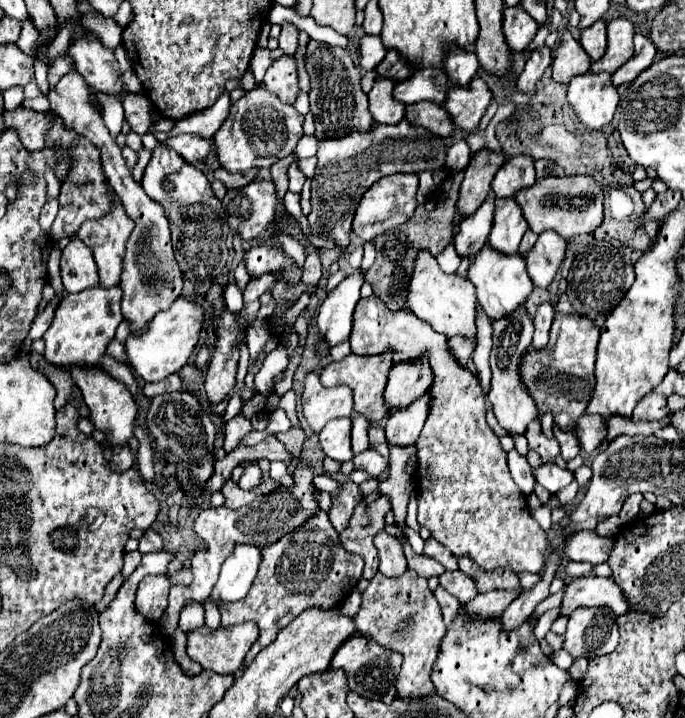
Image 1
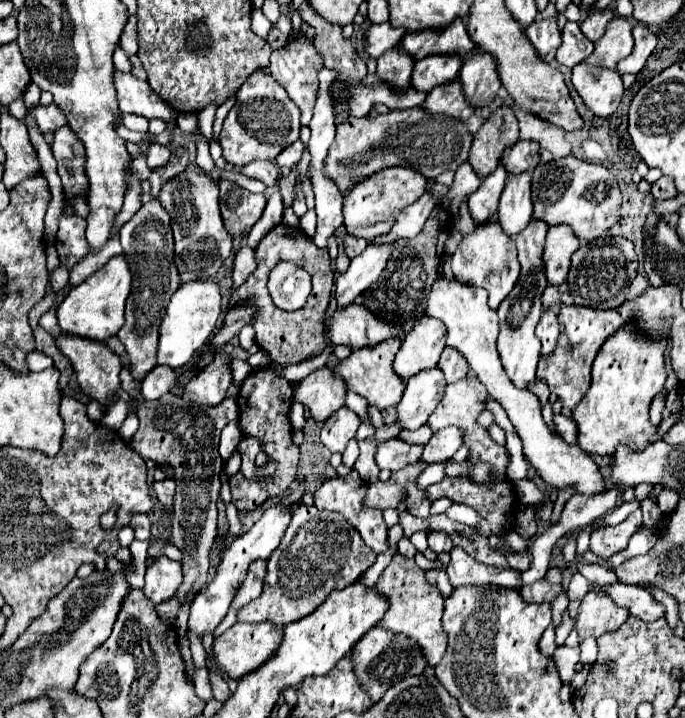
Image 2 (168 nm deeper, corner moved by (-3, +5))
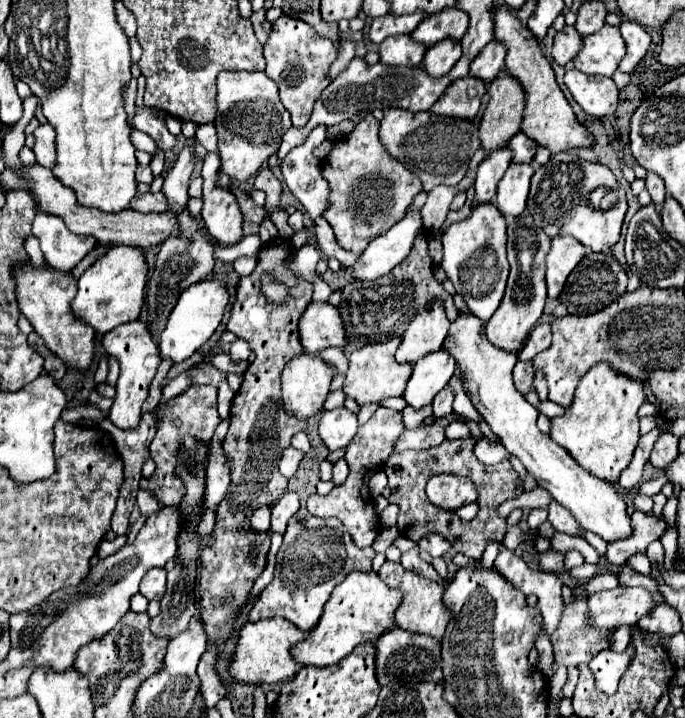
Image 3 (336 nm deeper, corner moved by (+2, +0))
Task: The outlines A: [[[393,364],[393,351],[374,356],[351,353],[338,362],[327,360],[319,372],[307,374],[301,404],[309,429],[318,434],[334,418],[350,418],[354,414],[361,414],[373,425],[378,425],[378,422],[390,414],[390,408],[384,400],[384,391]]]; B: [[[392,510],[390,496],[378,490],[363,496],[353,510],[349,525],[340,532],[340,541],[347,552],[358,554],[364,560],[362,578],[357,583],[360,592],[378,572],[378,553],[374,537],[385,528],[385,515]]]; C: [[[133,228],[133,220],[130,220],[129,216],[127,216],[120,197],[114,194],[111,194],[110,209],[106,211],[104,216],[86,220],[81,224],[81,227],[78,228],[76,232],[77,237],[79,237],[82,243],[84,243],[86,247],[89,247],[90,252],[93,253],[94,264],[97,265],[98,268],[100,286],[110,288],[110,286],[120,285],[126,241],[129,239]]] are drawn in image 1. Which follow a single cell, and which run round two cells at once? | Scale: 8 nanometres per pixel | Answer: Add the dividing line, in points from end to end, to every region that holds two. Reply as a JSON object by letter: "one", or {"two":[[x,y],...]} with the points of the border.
{"A":{"two":[[319,372],[320,382],[327,387],[339,384],[348,387],[352,392],[355,413]]},"B":"one","C":"one"}

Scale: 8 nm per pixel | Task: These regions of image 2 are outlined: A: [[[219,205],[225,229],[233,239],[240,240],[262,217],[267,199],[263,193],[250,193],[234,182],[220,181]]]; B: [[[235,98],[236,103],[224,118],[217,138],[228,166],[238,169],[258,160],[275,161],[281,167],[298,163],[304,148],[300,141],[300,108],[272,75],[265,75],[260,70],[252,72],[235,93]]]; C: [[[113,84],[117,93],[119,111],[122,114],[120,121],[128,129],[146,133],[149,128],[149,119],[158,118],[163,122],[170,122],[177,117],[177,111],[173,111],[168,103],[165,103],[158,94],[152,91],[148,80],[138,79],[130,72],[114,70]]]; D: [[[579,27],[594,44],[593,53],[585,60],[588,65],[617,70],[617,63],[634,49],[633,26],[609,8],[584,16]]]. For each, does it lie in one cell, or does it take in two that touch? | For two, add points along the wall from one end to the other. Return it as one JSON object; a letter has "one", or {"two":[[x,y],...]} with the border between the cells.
{"A":"one","B":{"two":[[299,139],[286,146],[275,157],[275,160]]},"C":{"two":[[122,115],[124,113],[140,114],[148,120]]},"D":{"two":[[615,13],[605,26],[603,34],[593,43]]}}

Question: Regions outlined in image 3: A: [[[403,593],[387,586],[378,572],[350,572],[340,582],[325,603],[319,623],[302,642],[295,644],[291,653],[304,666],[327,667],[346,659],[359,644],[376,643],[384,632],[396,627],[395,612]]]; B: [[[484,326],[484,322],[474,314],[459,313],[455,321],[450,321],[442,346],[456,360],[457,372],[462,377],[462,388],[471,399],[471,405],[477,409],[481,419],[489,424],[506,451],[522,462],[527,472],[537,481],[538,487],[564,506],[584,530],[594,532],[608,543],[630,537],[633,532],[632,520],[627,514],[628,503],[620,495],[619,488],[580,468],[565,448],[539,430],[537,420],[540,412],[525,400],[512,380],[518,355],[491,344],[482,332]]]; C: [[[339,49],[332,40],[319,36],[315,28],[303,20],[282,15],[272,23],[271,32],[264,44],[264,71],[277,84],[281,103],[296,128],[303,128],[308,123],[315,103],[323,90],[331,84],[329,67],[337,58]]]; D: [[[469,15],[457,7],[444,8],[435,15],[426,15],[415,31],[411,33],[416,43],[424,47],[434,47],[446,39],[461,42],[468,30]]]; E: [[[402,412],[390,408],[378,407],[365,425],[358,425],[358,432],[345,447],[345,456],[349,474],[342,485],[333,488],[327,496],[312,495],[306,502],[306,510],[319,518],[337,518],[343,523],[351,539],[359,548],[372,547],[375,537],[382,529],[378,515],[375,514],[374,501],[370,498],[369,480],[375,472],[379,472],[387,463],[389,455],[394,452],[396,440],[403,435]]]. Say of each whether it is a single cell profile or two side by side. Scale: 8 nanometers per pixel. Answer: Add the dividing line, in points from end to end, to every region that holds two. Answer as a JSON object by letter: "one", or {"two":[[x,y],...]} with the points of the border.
{"A":"one","B":"one","C":"one","D":"one","E":"one"}

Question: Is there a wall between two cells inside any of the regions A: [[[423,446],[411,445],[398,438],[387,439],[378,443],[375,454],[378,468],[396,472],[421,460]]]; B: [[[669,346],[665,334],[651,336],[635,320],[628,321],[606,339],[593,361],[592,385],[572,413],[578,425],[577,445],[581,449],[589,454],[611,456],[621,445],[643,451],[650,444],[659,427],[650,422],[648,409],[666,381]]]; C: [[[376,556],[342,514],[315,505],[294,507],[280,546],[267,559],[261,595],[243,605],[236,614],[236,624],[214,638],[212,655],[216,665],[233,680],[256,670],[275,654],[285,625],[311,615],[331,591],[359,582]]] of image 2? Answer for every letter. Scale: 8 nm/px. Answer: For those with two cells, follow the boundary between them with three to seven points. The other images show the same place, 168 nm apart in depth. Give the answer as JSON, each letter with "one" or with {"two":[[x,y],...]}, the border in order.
{"A":"one","B":"one","C":{"two":[[237,622],[268,620],[282,628]]}}

